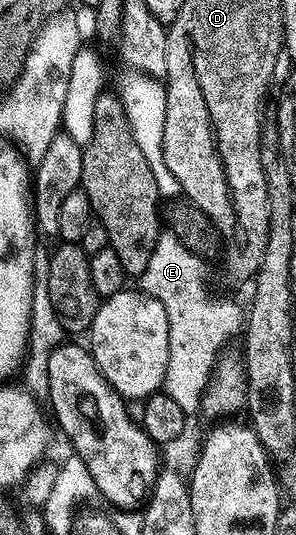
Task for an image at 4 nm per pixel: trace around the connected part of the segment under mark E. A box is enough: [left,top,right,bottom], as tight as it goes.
[139,232,243,415]

